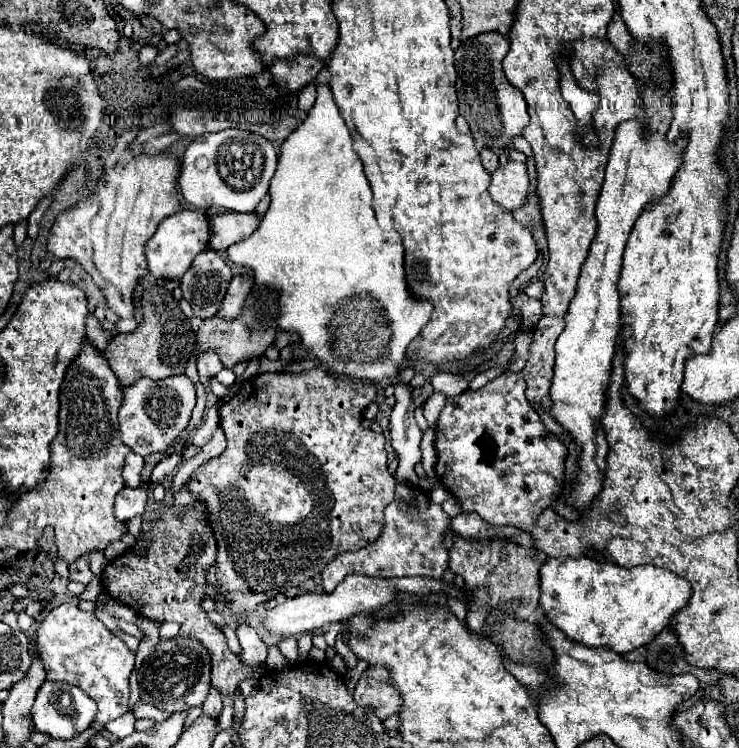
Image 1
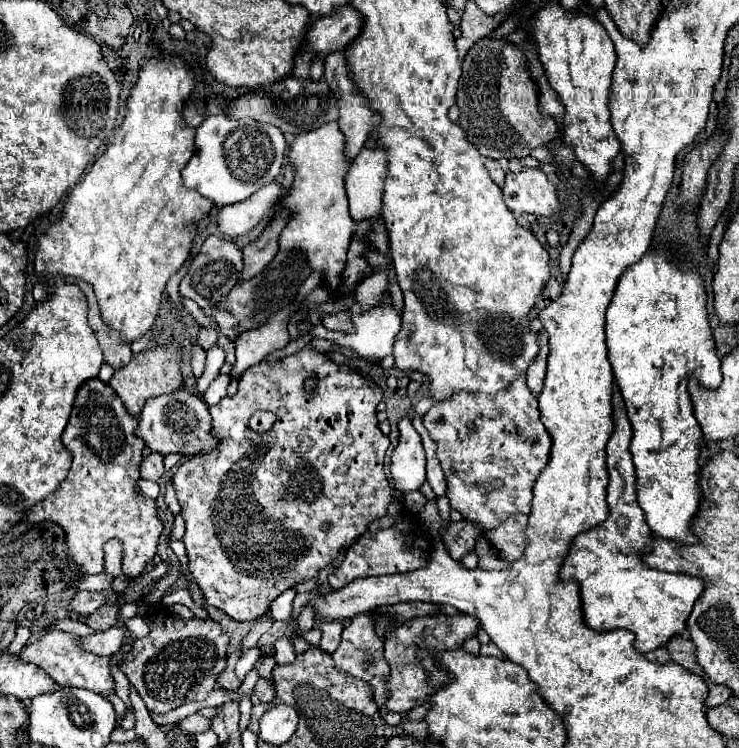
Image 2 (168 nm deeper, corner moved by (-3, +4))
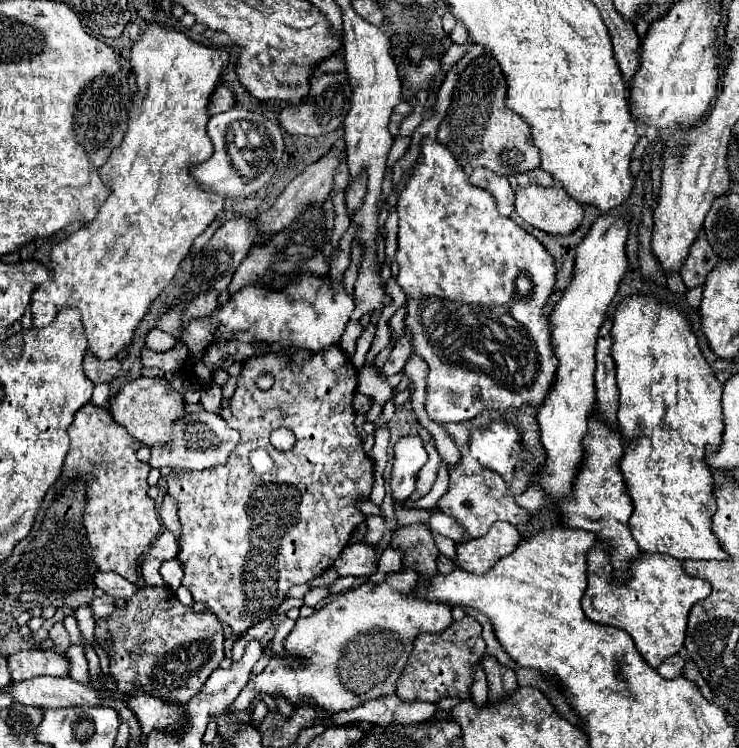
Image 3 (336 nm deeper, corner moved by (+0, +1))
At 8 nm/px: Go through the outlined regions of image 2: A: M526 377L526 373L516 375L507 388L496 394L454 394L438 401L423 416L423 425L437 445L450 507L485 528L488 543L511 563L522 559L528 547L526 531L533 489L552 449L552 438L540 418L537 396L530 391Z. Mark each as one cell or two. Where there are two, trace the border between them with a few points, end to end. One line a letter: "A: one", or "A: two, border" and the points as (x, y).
A: two, border (528, 516), (521, 514), (512, 515), (504, 522), (487, 531)

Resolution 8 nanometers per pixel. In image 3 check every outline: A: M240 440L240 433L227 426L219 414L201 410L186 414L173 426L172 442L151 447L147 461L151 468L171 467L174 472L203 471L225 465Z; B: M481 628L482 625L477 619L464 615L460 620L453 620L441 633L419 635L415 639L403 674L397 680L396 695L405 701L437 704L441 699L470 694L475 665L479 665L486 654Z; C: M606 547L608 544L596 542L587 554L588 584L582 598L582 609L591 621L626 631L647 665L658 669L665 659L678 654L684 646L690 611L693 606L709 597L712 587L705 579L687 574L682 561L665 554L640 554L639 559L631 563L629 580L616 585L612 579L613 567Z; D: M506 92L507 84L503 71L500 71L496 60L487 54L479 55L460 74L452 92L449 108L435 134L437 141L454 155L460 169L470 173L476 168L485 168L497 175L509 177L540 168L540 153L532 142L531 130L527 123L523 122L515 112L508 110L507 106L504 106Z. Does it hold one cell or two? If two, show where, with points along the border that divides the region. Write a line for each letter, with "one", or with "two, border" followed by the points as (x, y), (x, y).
A: one
B: one
C: one
D: one

